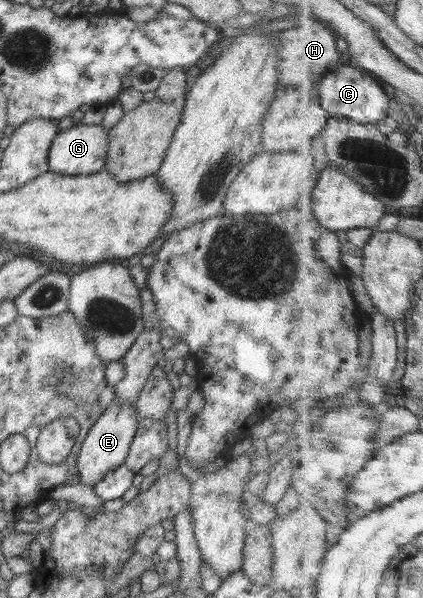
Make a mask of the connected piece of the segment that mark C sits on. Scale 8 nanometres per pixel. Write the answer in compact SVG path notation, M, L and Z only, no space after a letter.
M343 64L338 70L324 77L319 84L323 107L331 112L332 116L342 116L360 123L378 123L386 119L392 99L378 80L368 73L361 67Z

